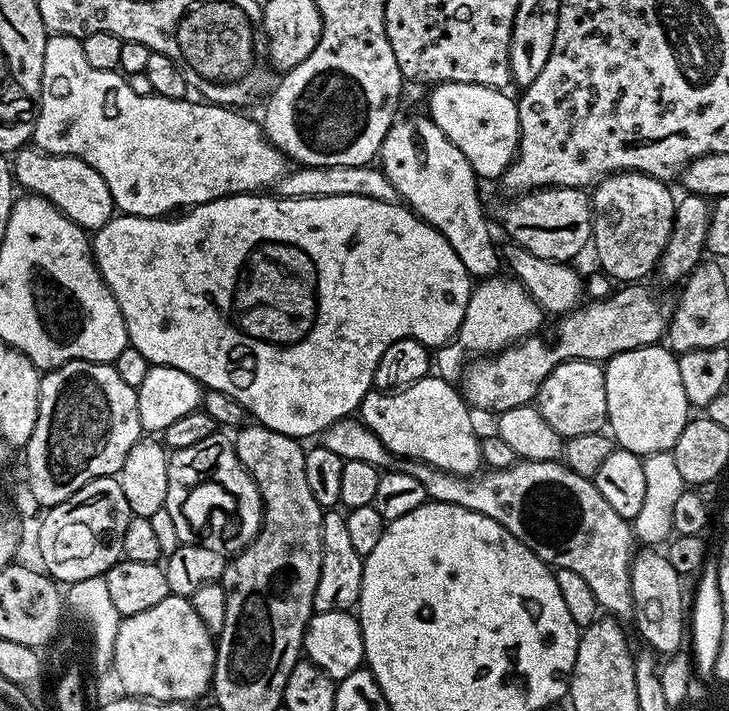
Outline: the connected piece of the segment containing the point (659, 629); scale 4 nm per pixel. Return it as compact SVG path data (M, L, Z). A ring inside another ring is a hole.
M656 550L640 551L633 555L630 570L632 610L634 620L637 620L636 628L653 653L668 658L679 653L686 644L686 600L684 604L684 584L680 581L683 580L682 573L670 566L667 555L660 553L659 556L656 553L659 551Z

